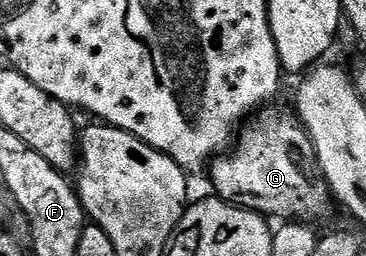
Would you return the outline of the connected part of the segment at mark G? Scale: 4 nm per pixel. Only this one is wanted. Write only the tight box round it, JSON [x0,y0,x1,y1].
[210,108,332,223]

